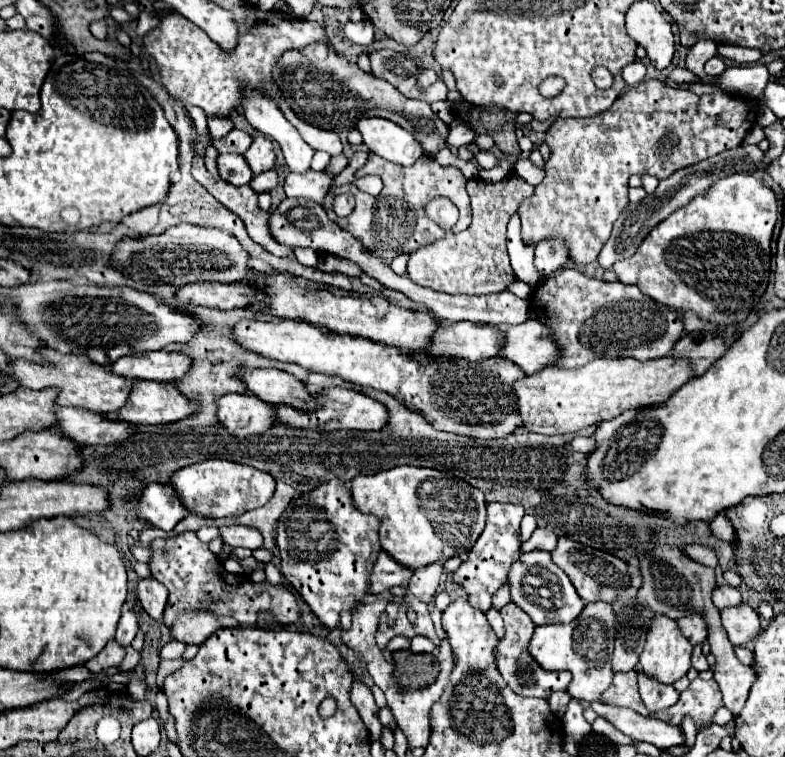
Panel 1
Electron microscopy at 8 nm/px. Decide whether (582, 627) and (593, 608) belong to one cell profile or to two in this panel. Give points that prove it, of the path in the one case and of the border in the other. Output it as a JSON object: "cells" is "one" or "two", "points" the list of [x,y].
{"cells":"one","points":[[584,617]]}

